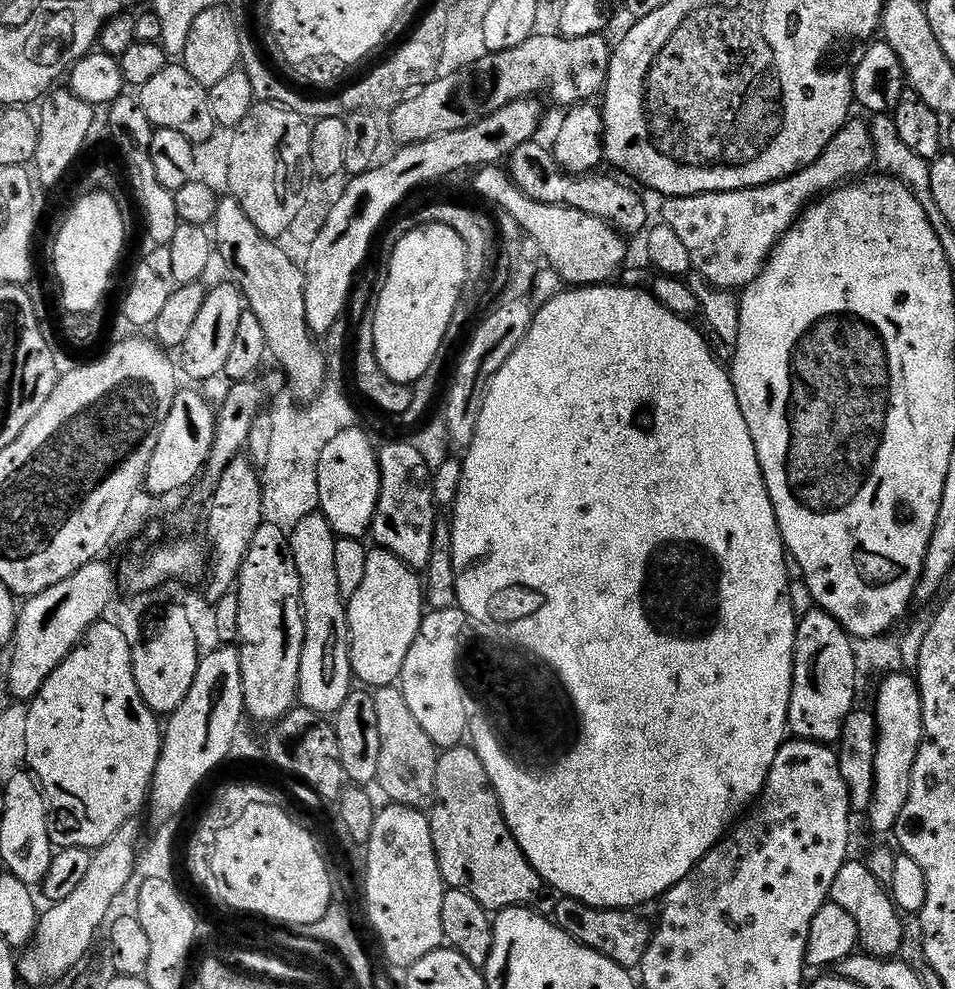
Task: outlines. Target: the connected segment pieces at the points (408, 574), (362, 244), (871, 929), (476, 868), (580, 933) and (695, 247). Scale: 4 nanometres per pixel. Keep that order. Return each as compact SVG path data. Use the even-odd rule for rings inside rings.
M373 547L366 558L366 572L362 574L362 584L347 601L348 613L348 657L352 663L352 674L357 681L369 684L369 689L393 687L402 674L406 654L414 646L414 638L420 629L420 623L426 615L426 592L415 571L403 564L398 557L384 549Z
M531 99L519 100L468 128L401 147L401 152L390 157L385 164L377 163L366 174L351 177L345 183L342 198L338 198L318 238L314 238L308 248L304 272L302 268L304 321L313 337L326 335L339 322L340 315L343 312L345 315L350 304L348 295L352 292L352 279L363 266L372 239L374 244L378 233L393 215L391 212L423 184L444 180L467 168L476 170L483 165L499 165L520 145L529 143L535 137L532 135L540 128L540 108L536 104L539 103Z
M855 858L845 861L842 870L838 872L830 893L831 901L853 919L858 928L858 938L863 951L867 955L886 958L894 955L902 946L901 915L895 906L895 901L889 896L885 887L872 875L867 863L856 861Z
M455 747L439 753L431 799L436 800L436 805L430 811L432 841L445 885L452 890L470 893L489 914L499 914L506 908L532 906L536 891L542 888L542 881L529 866L507 822L503 817L496 820L496 812L488 808L488 800L484 800L484 788L480 788L480 780L476 780L476 760L468 756L468 748L464 752Z
M567 898L559 901L556 908L555 923L565 934L572 937L578 944L585 948L593 948L600 955L613 960L618 966L629 970L639 969L644 952L648 949L649 933L644 933L640 920L628 910L601 910L589 908L588 905Z
M845 123L844 127L834 134L816 163L806 166L800 172L795 172L785 180L737 192L706 192L701 196L677 196L665 199L663 223L670 230L674 230L674 234L678 236L678 242L686 246L686 254L690 254L692 263L691 271L696 272L695 275L700 280L716 290L743 290L750 282L754 282L754 278L764 269L764 264L776 248L776 243L790 231L809 204L855 181L852 180L855 176L867 177L868 170L873 169L876 158L869 125L852 123Z

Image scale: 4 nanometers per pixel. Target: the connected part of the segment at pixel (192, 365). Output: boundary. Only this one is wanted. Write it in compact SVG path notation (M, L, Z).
M235 283L220 284L217 288L209 287L204 293L202 310L198 310L198 318L194 318L194 326L190 326L190 334L186 334L186 342L178 350L179 367L192 380L212 380L219 377L226 366L226 358L234 343L234 334L238 330L238 322L246 310L242 293Z

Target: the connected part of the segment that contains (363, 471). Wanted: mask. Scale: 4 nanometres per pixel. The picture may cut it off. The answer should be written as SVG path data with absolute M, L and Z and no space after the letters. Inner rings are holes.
M363 427L342 430L317 459L314 467L316 496L320 499L319 515L340 538L360 538L371 529L376 502L380 497L380 465L378 452L368 441Z

